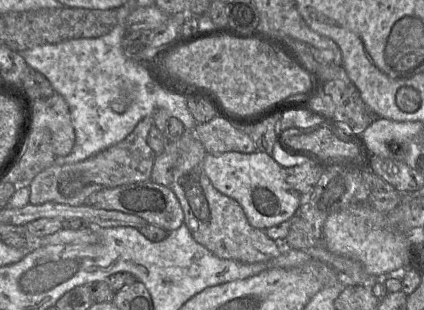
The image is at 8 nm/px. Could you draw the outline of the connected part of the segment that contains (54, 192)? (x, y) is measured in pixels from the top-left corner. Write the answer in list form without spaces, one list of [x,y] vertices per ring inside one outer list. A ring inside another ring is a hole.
[[[146,116],[137,123],[126,138],[117,144],[76,163],[64,165],[53,163],[31,181],[30,203],[40,205],[53,202],[80,206],[85,204],[92,193],[101,189],[150,180],[156,154],[147,144],[147,137],[153,125],[153,116]]]

